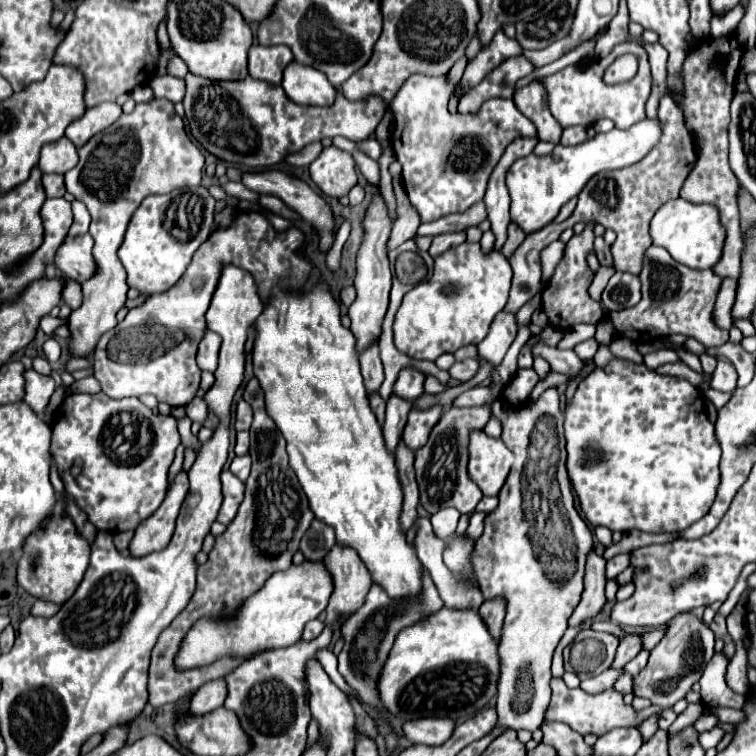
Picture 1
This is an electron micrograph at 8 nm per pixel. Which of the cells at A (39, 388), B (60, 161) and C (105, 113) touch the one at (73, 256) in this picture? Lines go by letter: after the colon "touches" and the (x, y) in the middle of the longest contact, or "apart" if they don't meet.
A: apart
B: apart
C: apart

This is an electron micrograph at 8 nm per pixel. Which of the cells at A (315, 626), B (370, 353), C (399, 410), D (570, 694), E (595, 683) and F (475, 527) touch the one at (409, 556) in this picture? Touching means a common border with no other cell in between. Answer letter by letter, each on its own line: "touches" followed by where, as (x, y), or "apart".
A: apart
B: touches (362, 374)
C: touches (385, 441)
D: apart
E: apart
F: apart

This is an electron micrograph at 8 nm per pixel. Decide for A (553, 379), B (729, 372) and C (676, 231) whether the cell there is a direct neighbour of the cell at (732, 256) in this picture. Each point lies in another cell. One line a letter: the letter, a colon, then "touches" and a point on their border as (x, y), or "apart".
A: apart
B: apart
C: touches (720, 221)

